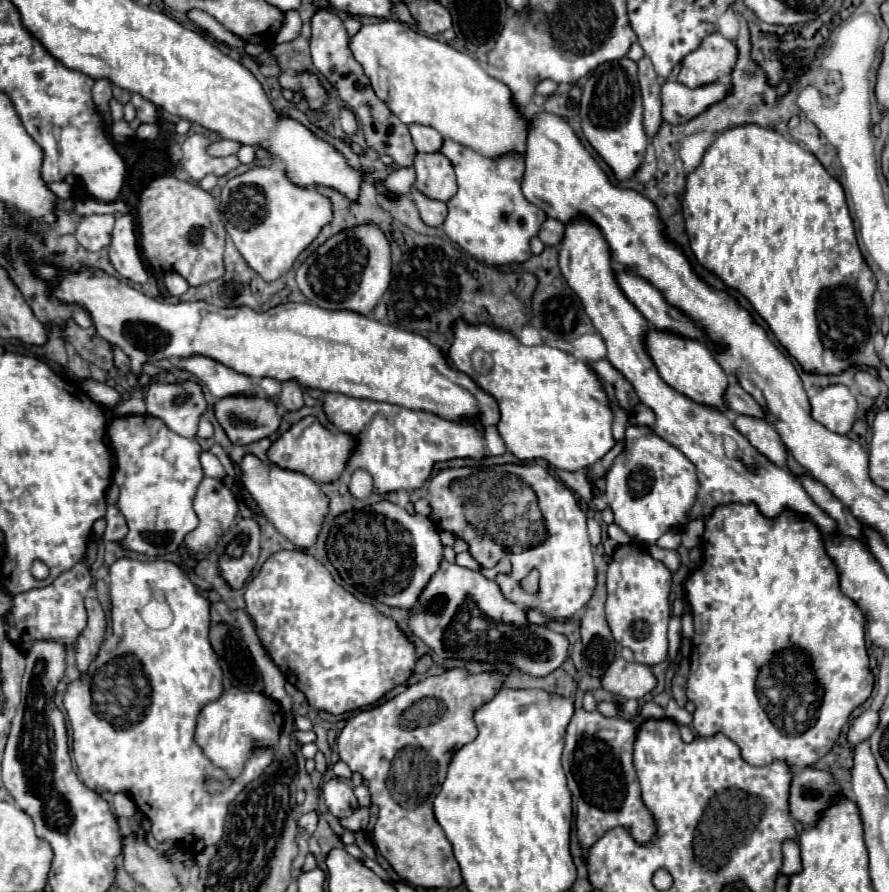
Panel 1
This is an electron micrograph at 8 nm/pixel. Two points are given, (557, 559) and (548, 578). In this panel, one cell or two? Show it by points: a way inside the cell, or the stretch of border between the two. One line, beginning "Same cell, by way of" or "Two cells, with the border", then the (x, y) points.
Same cell, by way of (550, 568)

